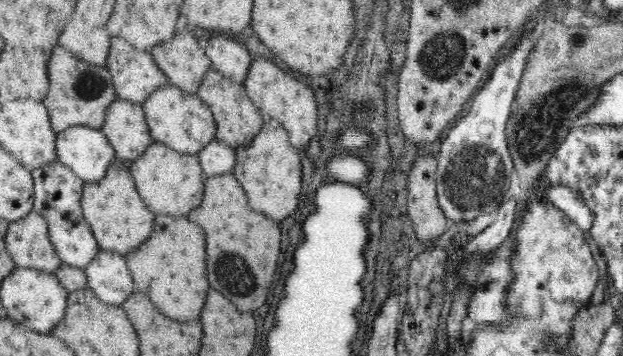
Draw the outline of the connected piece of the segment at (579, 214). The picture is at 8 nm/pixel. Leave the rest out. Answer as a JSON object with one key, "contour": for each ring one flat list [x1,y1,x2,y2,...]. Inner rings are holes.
{"contour":[[550,185,546,190,546,198,544,201,547,204,559,207,567,217,579,225,582,231,588,231,592,229,592,212,588,207,585,207,584,202,580,200,580,194,556,185]]}

